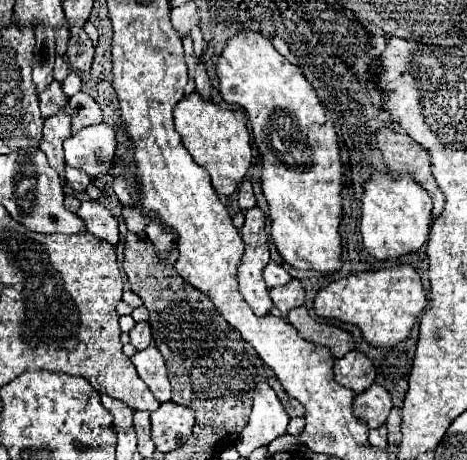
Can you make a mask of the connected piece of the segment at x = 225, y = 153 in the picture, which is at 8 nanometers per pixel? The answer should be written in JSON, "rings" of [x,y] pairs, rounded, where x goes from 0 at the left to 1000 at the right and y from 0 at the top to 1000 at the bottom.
{"rings":[[[420,198],[398,207],[373,237],[373,272],[390,298],[394,320],[411,346],[437,363],[450,385],[463,420],[471,428],[497,424],[518,398],[527,372],[535,367],[535,293],[527,280],[527,254],[514,237],[480,237],[454,220],[433,215]]]}

